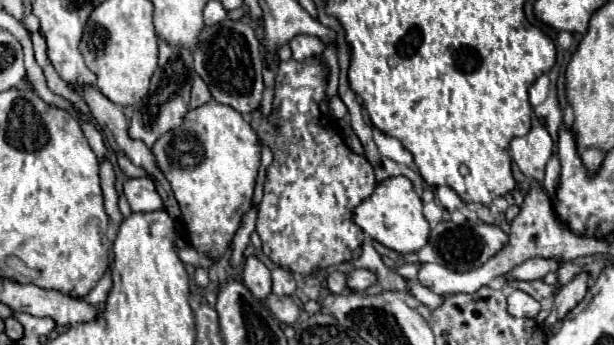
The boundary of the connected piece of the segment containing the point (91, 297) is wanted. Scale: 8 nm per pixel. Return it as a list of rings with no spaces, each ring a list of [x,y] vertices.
[[[108,270],[108,272],[100,278],[100,282],[96,284],[96,288],[94,288],[88,296],[84,296],[82,300],[90,302],[90,304],[104,304],[104,300],[108,298],[110,288],[112,288],[112,270]]]

